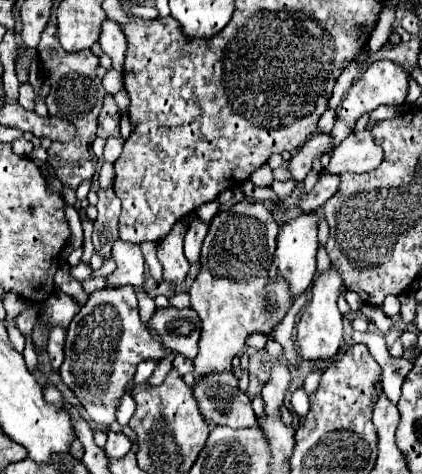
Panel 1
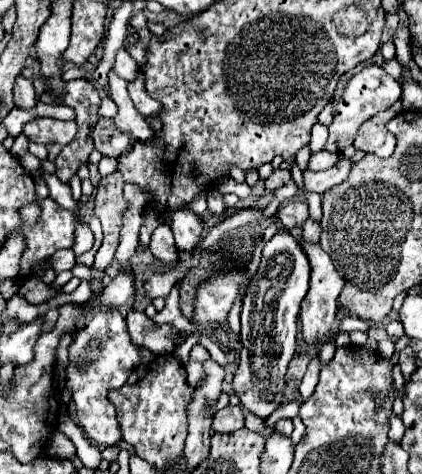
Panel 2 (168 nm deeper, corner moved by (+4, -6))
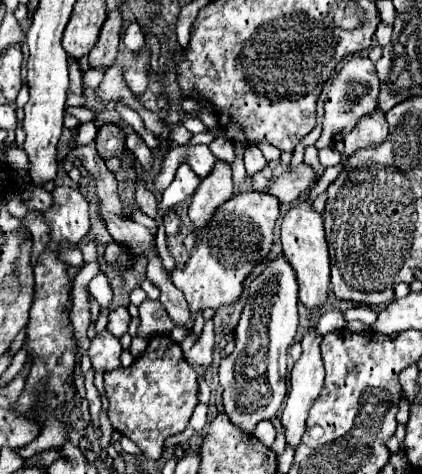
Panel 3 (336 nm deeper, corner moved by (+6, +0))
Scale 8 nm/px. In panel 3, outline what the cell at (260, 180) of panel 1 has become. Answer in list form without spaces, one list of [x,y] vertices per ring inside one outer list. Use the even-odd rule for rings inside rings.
[[[218,136],[218,138],[210,144],[210,150],[216,154],[218,160],[224,160],[224,162],[228,162],[228,164],[234,164],[234,160],[236,160],[234,144],[232,144],[226,136]]]

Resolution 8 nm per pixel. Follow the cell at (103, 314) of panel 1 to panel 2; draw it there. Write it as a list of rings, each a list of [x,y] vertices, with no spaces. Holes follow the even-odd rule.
[[[116,310],[94,312],[88,324],[74,334],[70,346],[70,364],[68,364],[68,388],[72,390],[72,400],[76,404],[76,416],[82,424],[86,436],[96,444],[116,446],[122,440],[122,432],[114,414],[114,406],[106,398],[108,390],[120,388],[126,384],[128,376],[140,364],[138,346],[130,342],[126,334],[126,320]]]

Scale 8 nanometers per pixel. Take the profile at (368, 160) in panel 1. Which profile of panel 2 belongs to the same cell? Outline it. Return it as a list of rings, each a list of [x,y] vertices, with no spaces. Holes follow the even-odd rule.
[[[340,158],[340,164],[330,170],[322,170],[322,172],[304,170],[304,190],[322,194],[324,190],[330,190],[332,186],[338,186],[340,182],[344,182],[348,178],[350,168],[352,168],[352,162],[346,158]]]

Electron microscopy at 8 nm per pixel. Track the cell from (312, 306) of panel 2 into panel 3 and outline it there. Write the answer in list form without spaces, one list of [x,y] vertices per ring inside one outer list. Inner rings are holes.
[[[300,202],[292,206],[284,220],[282,220],[282,252],[292,264],[298,286],[300,286],[300,302],[308,310],[318,310],[328,302],[328,292],[330,292],[330,256],[328,256],[328,246],[324,238],[324,226],[322,226],[322,216],[312,210],[310,202]]]

